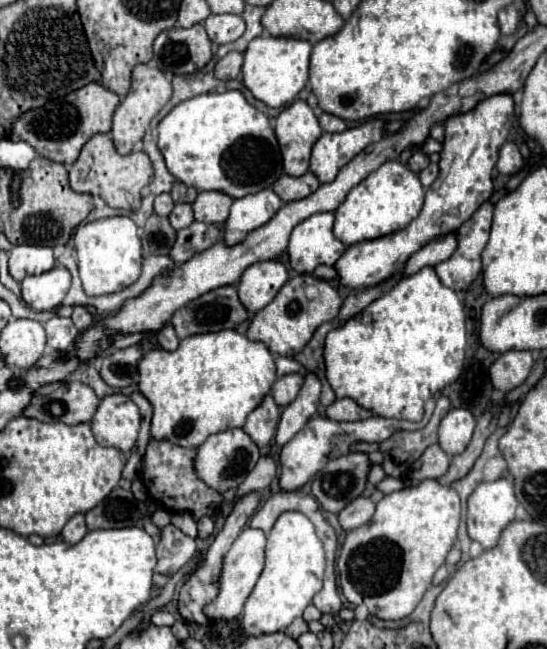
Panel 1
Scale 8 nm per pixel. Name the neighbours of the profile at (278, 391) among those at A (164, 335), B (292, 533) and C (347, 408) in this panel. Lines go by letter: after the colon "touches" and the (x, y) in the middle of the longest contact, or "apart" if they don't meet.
A: apart
B: apart
C: apart

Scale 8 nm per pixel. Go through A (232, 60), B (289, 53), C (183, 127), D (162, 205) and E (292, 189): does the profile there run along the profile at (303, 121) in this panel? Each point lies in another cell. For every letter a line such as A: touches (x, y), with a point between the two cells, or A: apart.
A: apart
B: touches (290, 102)
C: touches (278, 145)
D: apart
E: touches (295, 176)

